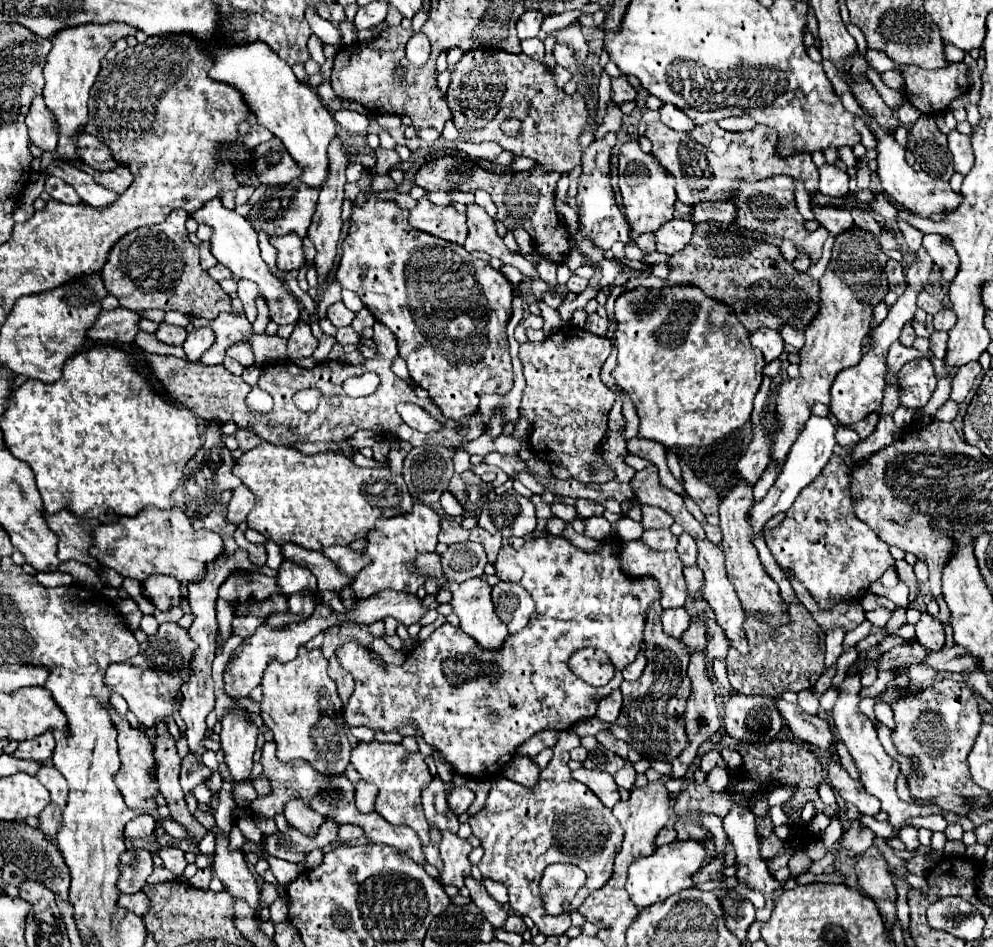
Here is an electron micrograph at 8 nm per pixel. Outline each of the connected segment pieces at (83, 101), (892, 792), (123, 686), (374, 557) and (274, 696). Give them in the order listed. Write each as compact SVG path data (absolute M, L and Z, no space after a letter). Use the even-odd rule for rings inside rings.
M80 24L62 28L52 38L52 50L46 56L44 64L44 100L46 106L54 112L58 124L60 124L60 140L58 140L58 156L66 162L80 160L72 134L76 134L86 122L88 122L88 98L90 88L100 72L100 60L106 56L106 52L114 46L116 40L134 36L138 30L126 26L126 24Z
M846 676L846 680L838 686L838 692L840 692L840 698L838 702L834 704L834 710L832 710L832 718L834 718L834 734L838 740L842 740L850 754L852 754L852 760L856 762L856 768L860 772L860 782L864 784L866 792L872 794L872 796L878 796L880 800L880 806L882 806L882 812L888 814L888 824L892 828L896 828L896 832L900 832L900 828L910 820L910 818L918 818L918 816L928 816L932 814L942 814L946 818L948 824L959 824L964 831L971 831L975 829L974 824L966 816L958 816L951 812L942 810L937 805L932 806L916 806L916 804L908 804L908 802L902 802L898 796L896 796L896 776L898 776L898 762L892 760L886 750L882 748L878 736L876 736L876 730L874 730L874 724L868 716L864 716L860 710L858 710L858 692L860 692L860 676Z
M164 622L160 624L158 632L150 636L150 640L140 644L138 656L126 662L110 664L110 668L106 670L104 682L106 686L110 686L112 692L118 692L120 696L124 696L124 700L130 706L130 712L136 716L136 720L142 726L154 726L156 720L166 720L176 710L174 698L180 690L180 684L186 672L190 672L188 662L194 648L196 644L190 640L184 628L172 622ZM154 660L164 660L164 664L156 664Z
M414 504L412 512L396 516L396 518L382 518L378 520L376 528L368 532L364 556L370 558L370 564L364 566L354 578L352 578L352 590L358 598L370 598L380 594L382 590L402 590L402 592L416 592L426 578L418 572L414 566L414 560L422 552L434 552L436 550L436 536L440 532L440 514L426 506L426 504Z
M300 648L292 662L282 664L276 658L268 660L268 668L262 676L262 710L260 716L264 724L274 732L274 742L278 746L276 756L282 762L302 758L310 762L316 770L326 774L344 774L352 746L346 738L346 728L342 720L342 700L338 698L336 684L328 676L328 660L320 650Z

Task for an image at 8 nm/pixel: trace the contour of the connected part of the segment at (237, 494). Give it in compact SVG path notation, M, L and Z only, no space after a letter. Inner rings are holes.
M244 484L232 490L232 500L228 504L228 522L240 524L246 520L250 508L254 508L254 494Z

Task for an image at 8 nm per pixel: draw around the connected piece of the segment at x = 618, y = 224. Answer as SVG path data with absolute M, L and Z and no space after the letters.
M610 134L610 136L604 136L602 140L592 142L590 148L584 150L582 174L578 176L578 196L576 196L580 234L604 252L610 250L610 246L614 242L628 244L628 240L630 240L628 238L630 224L622 216L622 212L614 200L614 190L610 186L610 150L614 144L616 144L616 134Z

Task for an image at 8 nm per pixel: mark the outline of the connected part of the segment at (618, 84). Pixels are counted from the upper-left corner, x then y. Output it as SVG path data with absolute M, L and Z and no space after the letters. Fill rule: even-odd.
M624 76L612 80L612 100L616 104L622 104L622 102L628 102L634 98L636 98L636 90L630 86L630 82Z

